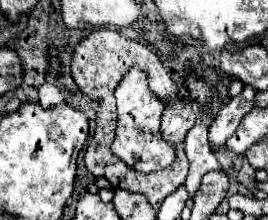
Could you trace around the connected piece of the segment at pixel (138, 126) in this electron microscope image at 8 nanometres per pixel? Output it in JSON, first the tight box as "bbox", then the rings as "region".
{"bbox":[111,68,175,172],"region":[[[139,68],[129,70],[121,84],[115,90],[117,98],[117,136],[111,146],[111,152],[117,158],[123,158],[137,172],[153,172],[167,168],[175,160],[175,148],[161,138],[159,122],[163,112],[163,102],[147,86],[147,74]]]}

